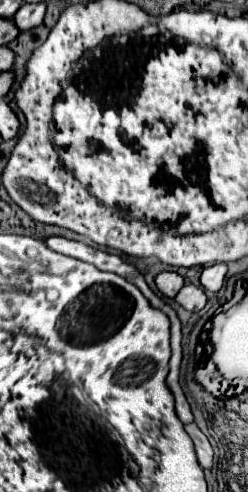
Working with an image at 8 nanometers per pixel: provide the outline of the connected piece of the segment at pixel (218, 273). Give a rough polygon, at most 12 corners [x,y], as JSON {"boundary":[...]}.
{"boundary":[[209,265],[201,271],[201,287],[219,291],[225,283],[227,265]]}

